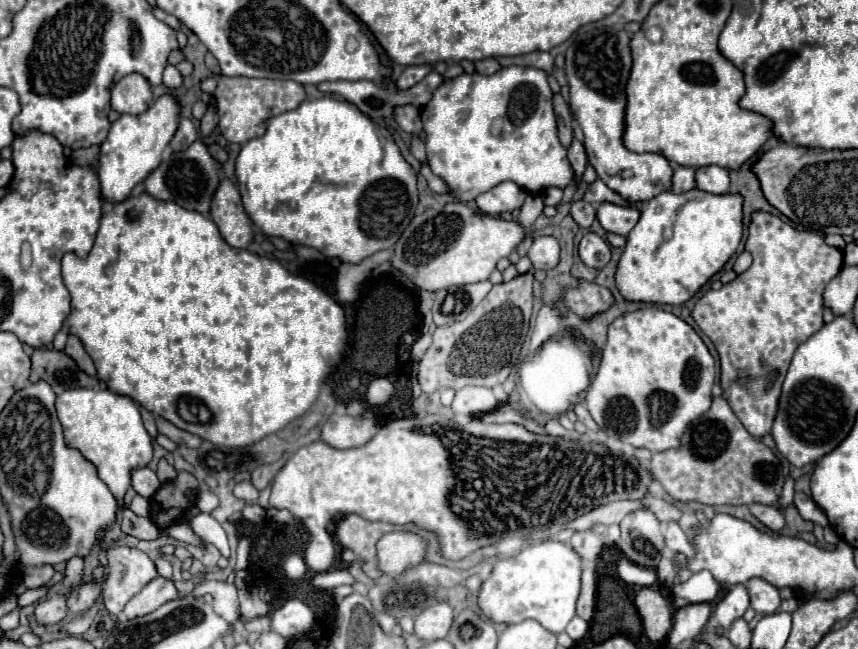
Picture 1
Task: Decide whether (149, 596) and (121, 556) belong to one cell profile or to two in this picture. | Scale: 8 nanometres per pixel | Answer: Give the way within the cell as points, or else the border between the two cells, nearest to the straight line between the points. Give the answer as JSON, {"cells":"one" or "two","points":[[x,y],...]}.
{"cells":"two","points":[[122,617],[126,603],[150,583],[152,579],[158,576]]}

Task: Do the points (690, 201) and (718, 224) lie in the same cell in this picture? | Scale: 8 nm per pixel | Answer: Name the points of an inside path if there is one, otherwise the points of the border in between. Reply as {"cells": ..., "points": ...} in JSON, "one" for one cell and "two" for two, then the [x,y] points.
{"cells":"one","points":[[702,217]]}

